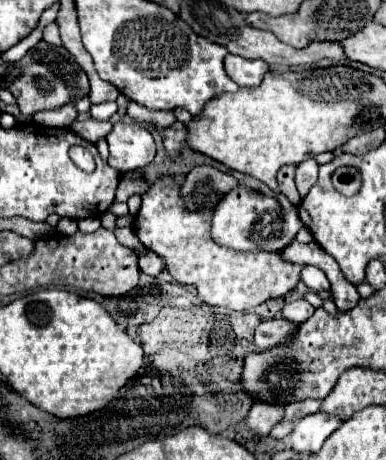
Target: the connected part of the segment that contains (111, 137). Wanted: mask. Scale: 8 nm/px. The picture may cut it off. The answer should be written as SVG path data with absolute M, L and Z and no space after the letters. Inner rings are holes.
M115 123L107 135L107 143L107 163L119 173L143 169L155 157L155 141L151 133L139 123Z

